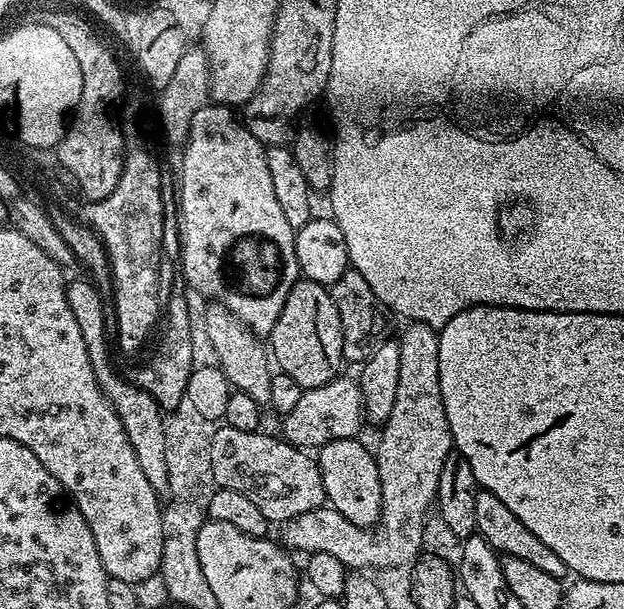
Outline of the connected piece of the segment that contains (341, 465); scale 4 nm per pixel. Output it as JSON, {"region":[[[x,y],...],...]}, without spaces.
{"region":[[[358,439],[330,441],[317,450],[316,460],[332,508],[354,525],[374,527],[382,516],[382,484],[375,454],[371,450],[369,453],[360,442]]]}

